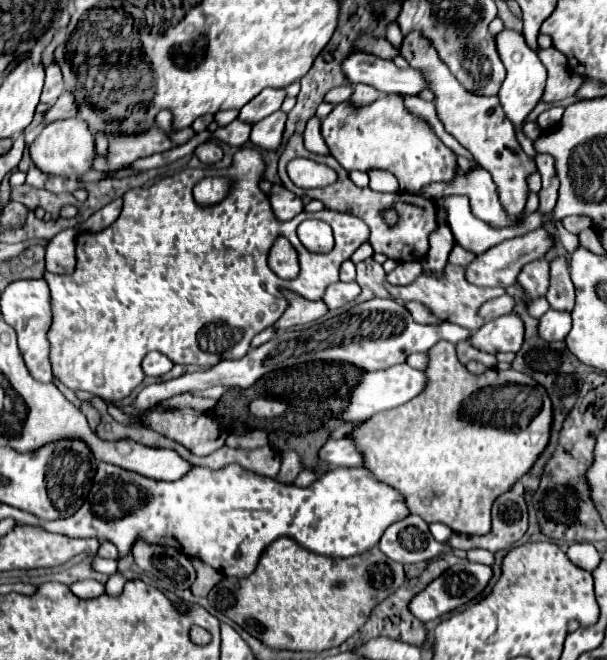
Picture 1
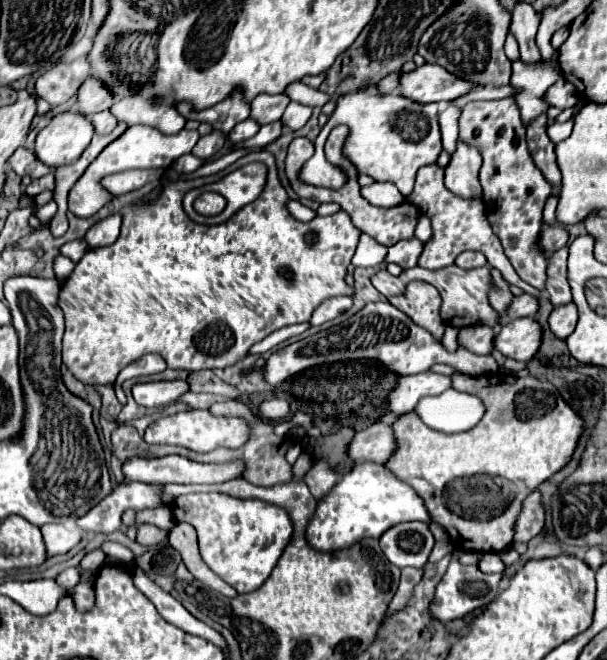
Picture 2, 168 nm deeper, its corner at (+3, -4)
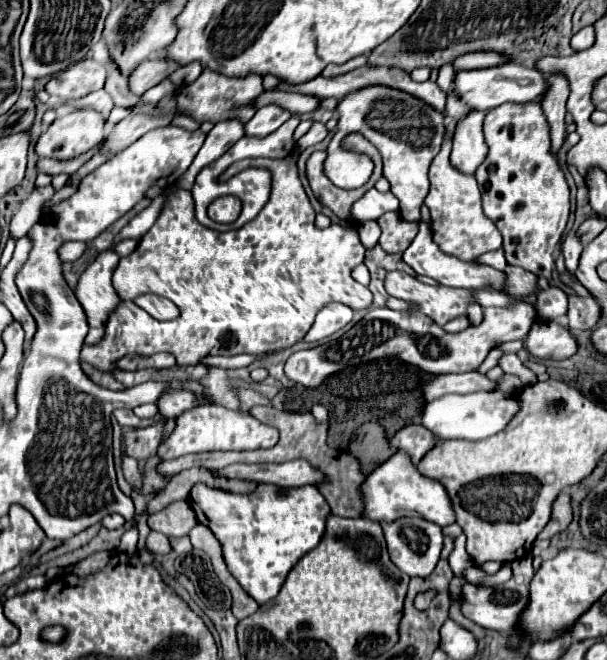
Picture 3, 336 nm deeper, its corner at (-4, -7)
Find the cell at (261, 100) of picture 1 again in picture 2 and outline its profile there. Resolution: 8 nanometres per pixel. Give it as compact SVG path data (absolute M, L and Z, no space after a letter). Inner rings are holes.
M257 94L251 102L251 116L259 124L267 124L273 120L281 120L285 108L289 104L289 98L285 94Z

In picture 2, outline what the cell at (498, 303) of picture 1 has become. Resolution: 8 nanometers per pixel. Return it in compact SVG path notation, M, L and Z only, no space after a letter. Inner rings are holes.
M531 294L517 296L513 300L513 306L509 306L509 320L521 318L521 316L535 316L539 310L539 300Z

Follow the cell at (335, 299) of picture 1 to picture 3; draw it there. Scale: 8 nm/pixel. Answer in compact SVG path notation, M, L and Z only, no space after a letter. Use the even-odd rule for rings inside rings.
M332 303L332 305L326 305L324 309L320 309L320 313L316 315L316 321L314 325L310 327L310 331L306 333L304 341L308 343L316 343L336 331L340 331L344 325L348 325L354 317L354 309L348 309L346 305L340 305L340 303Z

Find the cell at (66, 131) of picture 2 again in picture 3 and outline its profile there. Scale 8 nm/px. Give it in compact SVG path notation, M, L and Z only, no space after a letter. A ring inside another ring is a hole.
M80 109L58 117L36 143L38 157L66 161L94 149L104 139L104 119L98 111Z

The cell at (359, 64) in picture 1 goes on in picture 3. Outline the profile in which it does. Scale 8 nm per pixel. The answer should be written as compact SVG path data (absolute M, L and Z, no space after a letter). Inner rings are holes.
M508 61L498 67L490 69L478 69L478 71L456 71L454 75L454 93L472 109L488 111L494 109L502 103L526 103L532 99L540 99L546 91L546 81L544 75L538 73L534 67L524 67L520 63Z

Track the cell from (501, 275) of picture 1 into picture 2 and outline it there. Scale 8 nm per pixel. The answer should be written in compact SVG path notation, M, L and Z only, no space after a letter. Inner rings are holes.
M555 224L541 232L541 248L545 250L545 254L553 254L561 246L565 246L567 240L569 240L569 232L561 224Z

